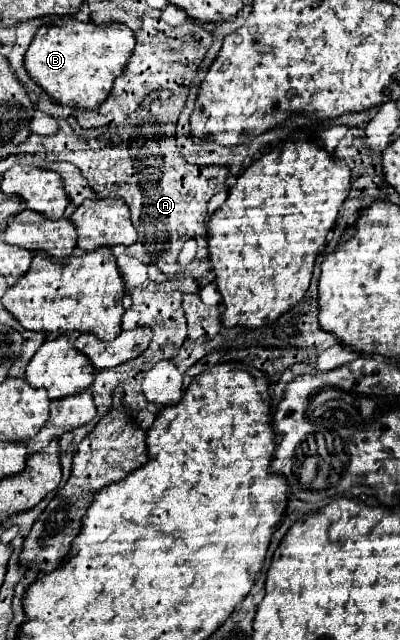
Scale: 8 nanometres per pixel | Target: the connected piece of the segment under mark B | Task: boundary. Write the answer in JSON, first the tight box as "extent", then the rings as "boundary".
{"extent":[24,17,134,109],"boundary":[[[62,17],[58,23],[38,29],[26,51],[24,67],[32,81],[38,83],[54,103],[96,109],[108,99],[112,83],[124,71],[132,49],[134,33],[122,23],[94,25]]]}

